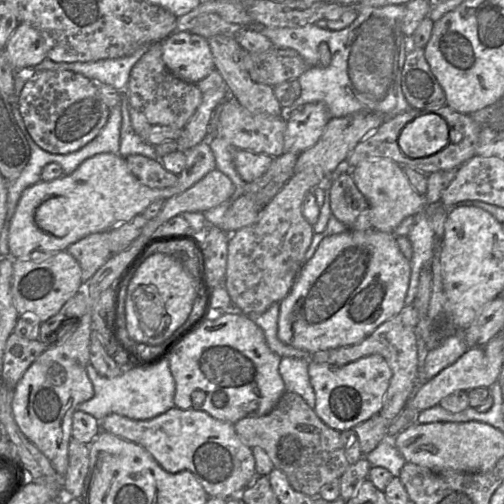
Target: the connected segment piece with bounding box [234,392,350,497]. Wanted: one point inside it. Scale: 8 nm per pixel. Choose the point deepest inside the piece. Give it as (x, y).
(311, 454)

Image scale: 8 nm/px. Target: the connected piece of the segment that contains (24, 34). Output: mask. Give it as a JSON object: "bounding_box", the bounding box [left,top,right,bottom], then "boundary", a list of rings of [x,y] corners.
{"bounding_box":[4,22,47,70],"boundary":[[[25,22],[17,25],[4,50],[15,70],[35,67],[47,57],[41,33]]]}

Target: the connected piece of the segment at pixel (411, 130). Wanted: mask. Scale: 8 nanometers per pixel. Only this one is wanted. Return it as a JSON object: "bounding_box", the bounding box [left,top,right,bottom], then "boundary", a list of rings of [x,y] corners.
{"bounding_box":[398,114,449,159],"boundary":[[[427,114],[415,119],[402,130],[398,139],[403,153],[414,159],[431,156],[449,143],[449,126],[436,114]]]}

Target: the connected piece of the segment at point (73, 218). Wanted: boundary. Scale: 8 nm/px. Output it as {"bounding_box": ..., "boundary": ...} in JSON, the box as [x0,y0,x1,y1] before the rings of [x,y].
{"bounding_box":[9,140,215,259],"boundary":[[[208,140],[186,152],[186,164],[178,174],[177,183],[162,189],[141,184],[120,154],[96,154],[73,173],[52,181],[41,180],[23,191],[9,227],[9,255],[13,259],[25,259],[34,251],[66,251],[70,245],[90,234],[108,231],[142,215],[155,200],[167,200],[183,193],[215,169],[215,157]]]}

